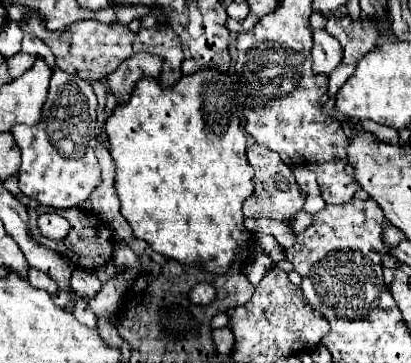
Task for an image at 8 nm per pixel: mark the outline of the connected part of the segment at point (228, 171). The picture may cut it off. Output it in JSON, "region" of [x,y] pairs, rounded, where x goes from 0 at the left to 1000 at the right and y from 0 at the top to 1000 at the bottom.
{"region":[[[499,190],[499,196],[484,196],[474,207],[445,207],[440,223],[421,245],[397,245],[382,218],[333,223],[319,273],[304,289],[285,289],[280,306],[270,311],[265,333],[260,333],[265,416],[270,416],[270,433],[280,449],[280,521],[285,521],[290,554],[294,554],[294,592],[319,620],[328,653],[358,664],[377,697],[392,697],[411,713],[445,725],[445,730],[470,725],[470,730],[489,736],[494,747],[523,752],[523,758],[552,752],[557,736],[577,719],[596,719],[611,702],[606,675],[616,669],[616,647],[596,631],[596,620],[591,620],[596,598],[586,587],[596,548],[606,548],[606,537],[616,537],[616,499],[611,499],[616,493],[616,460],[606,460],[601,433],[596,433],[601,372],[596,372],[591,339],[586,339],[586,295],[591,295],[591,284],[586,284],[586,262],[577,245],[577,212],[552,207],[552,201],[528,201],[518,190]]]}

